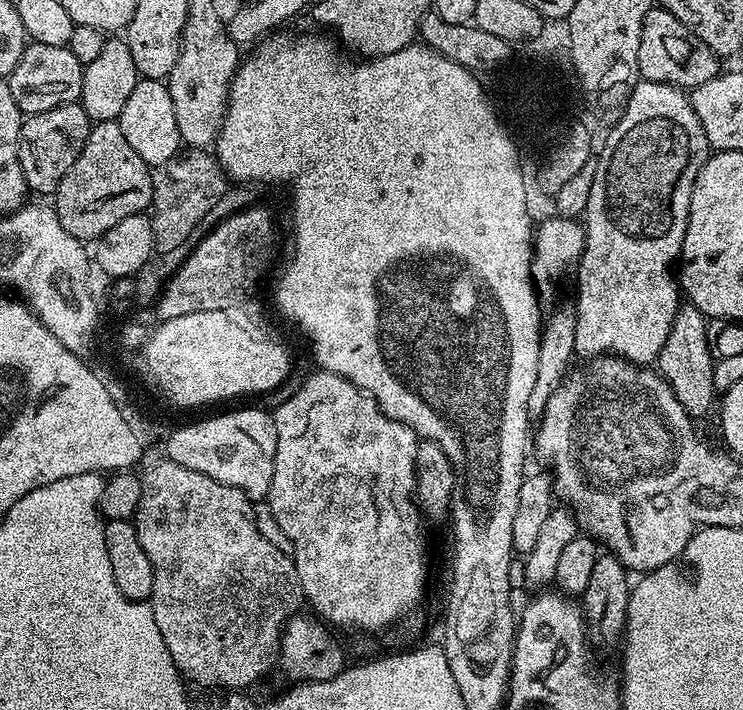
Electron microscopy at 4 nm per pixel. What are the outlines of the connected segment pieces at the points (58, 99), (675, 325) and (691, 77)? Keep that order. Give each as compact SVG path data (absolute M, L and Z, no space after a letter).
M29 43L22 58L18 58L18 66L7 76L10 94L14 94L14 102L25 117L42 114L46 110L54 110L54 106L75 104L80 99L84 65L70 54L67 46L46 46Z
M685 303L677 311L658 357L660 375L674 390L680 405L693 418L699 418L711 406L714 393L714 352L710 347L708 324L709 321L694 305Z
M653 6L648 11L642 22L642 38L638 42L638 70L643 79L691 90L720 75L720 64L721 57L714 50L710 50L710 46L706 46L702 38L698 38L686 25L678 22L674 14L659 6Z

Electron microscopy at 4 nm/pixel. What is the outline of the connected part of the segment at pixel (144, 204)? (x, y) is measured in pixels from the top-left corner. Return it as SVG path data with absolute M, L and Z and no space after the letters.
M97 120L86 138L86 146L82 146L82 154L78 154L78 162L74 162L74 166L70 166L70 170L66 170L60 179L54 199L54 211L58 222L62 222L62 230L81 242L95 242L102 234L106 234L106 230L110 230L110 226L118 226L122 218L138 216L151 209L152 168L142 162L142 158L138 158L137 152L130 147L130 142L126 142L116 120Z

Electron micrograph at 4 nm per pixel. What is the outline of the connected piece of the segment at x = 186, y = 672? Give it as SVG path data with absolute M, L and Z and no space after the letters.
M161 458L153 468L142 472L140 485L142 498L138 502L134 523L138 530L138 542L142 542L142 550L146 550L146 558L150 558L150 566L154 570L154 586L150 597L154 610L154 622L158 622L158 630L162 630L162 642L166 642L166 650L170 650L170 658L176 663L181 677L188 682L193 680L204 688L232 688L228 690L244 690L240 688L248 688L251 684L258 683L271 668L274 668L274 657L277 655L284 627L301 611L305 603L296 561L291 555L272 546L259 532L255 522L253 501L248 499L245 492L234 486L226 486L206 474L198 474L198 470L190 470L167 458Z

